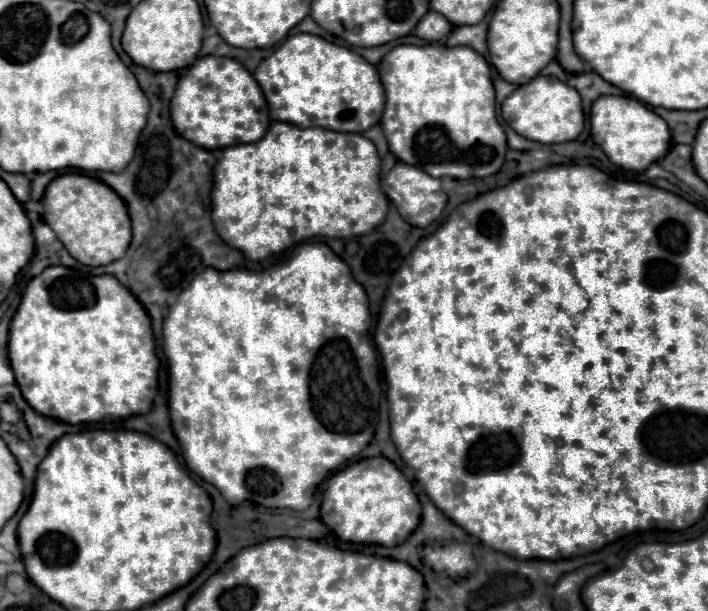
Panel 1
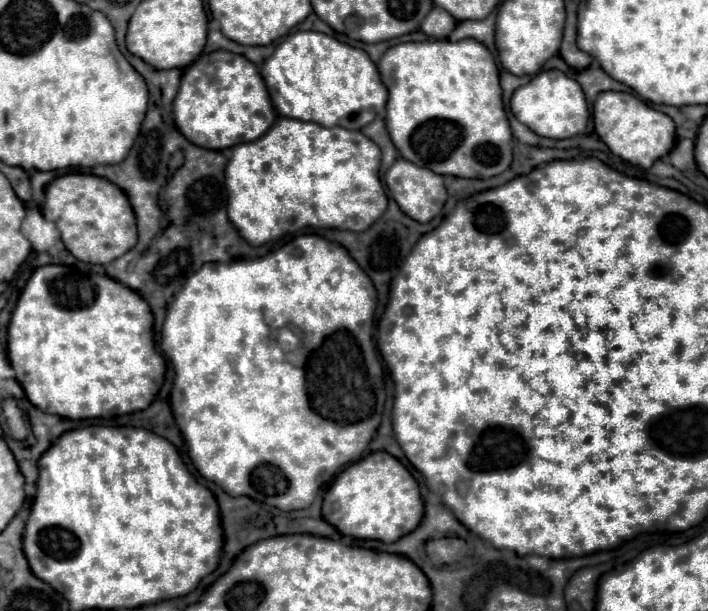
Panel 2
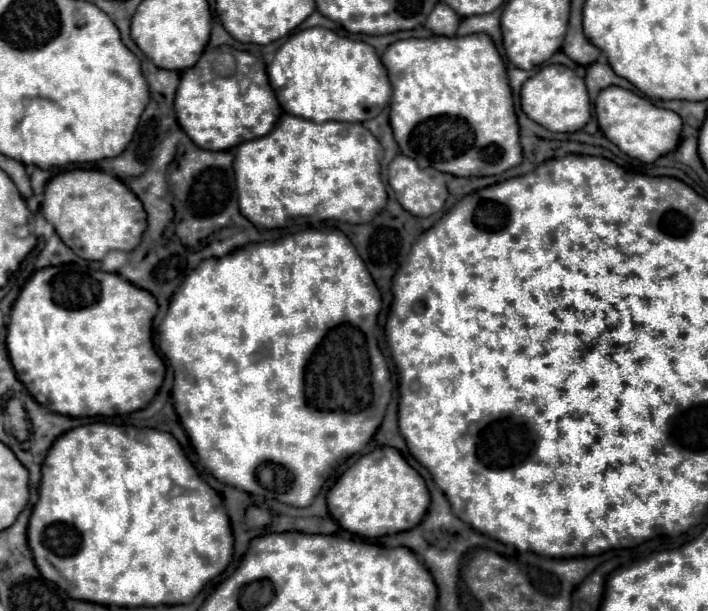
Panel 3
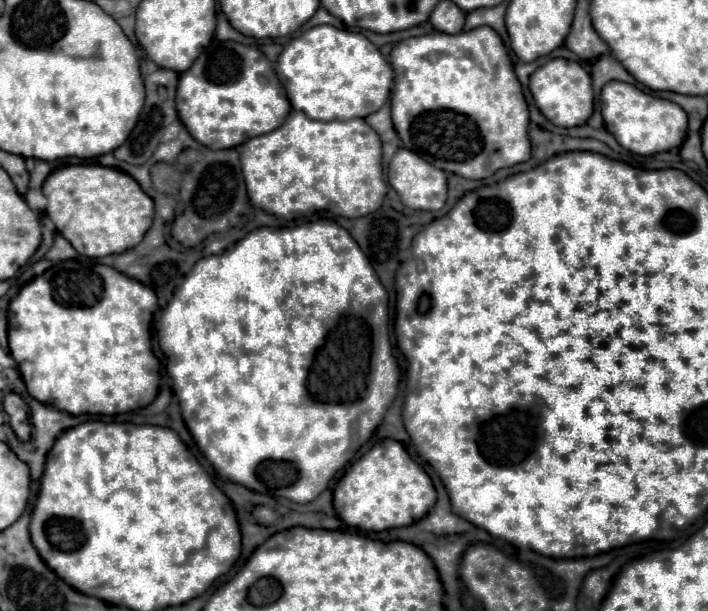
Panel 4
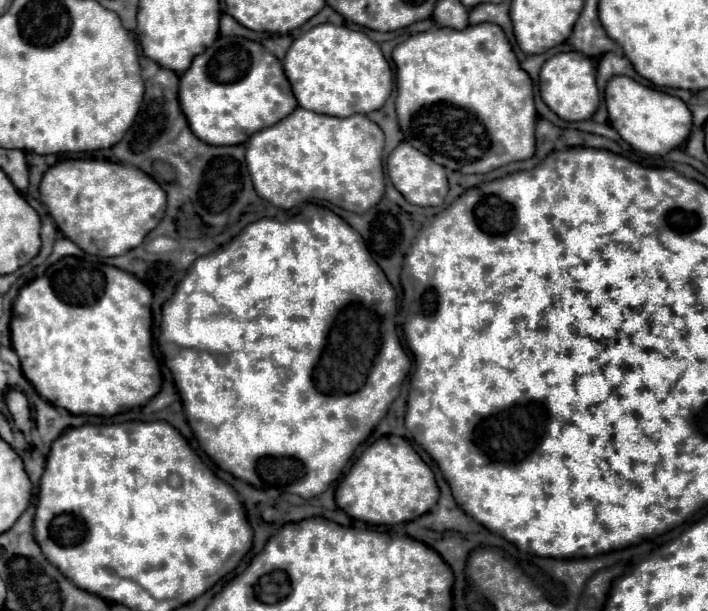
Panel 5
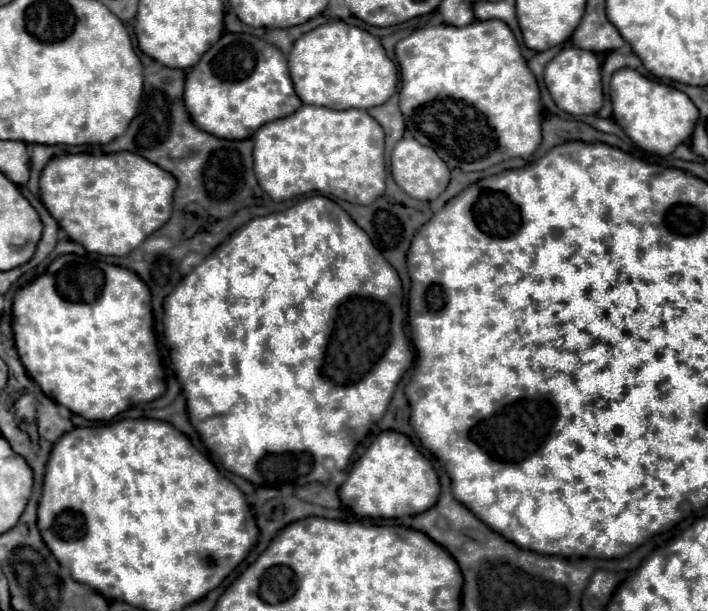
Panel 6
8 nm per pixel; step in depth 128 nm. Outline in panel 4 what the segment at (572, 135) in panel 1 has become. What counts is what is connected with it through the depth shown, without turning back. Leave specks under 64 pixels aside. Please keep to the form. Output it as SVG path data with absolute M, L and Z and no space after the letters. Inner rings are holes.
M554 58L540 66L530 76L530 92L534 96L536 106L540 112L554 122L556 126L572 128L586 124L586 120L594 112L594 92L592 92L592 78L580 62L572 62L566 58Z

